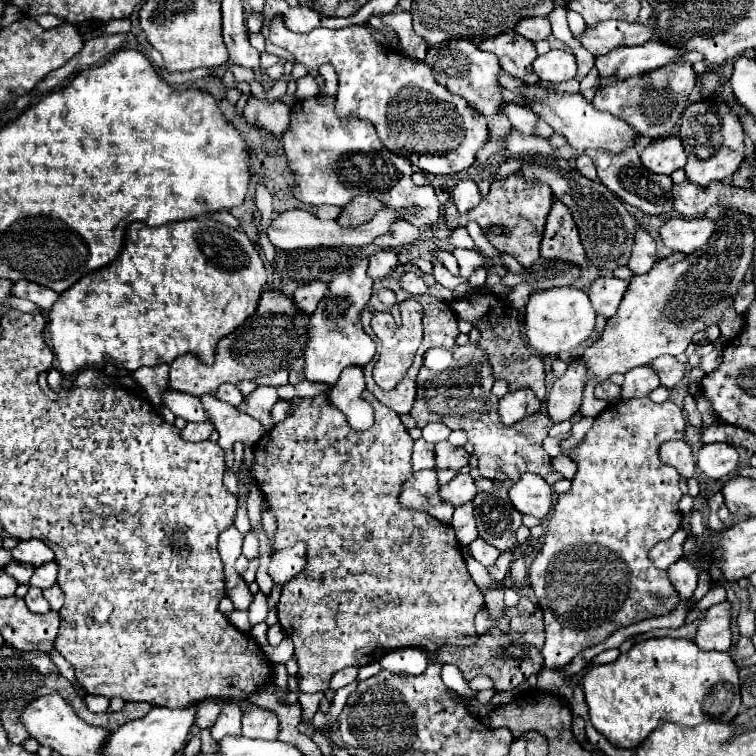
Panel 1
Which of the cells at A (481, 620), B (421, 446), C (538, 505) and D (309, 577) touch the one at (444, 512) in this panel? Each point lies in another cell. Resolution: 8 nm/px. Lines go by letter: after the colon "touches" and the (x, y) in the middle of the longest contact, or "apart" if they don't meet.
A: apart
B: touches (424, 468)
C: apart
D: touches (415, 509)

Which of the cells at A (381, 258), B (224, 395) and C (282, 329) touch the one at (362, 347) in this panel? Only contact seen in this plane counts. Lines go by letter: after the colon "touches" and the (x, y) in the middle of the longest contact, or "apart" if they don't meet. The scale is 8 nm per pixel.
A: touches (367, 269)
B: apart
C: touches (307, 335)

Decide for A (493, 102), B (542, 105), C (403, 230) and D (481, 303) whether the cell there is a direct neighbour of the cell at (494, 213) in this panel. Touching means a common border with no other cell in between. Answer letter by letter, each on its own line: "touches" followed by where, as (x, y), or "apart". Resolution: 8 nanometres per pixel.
A: apart
B: apart
C: apart
D: apart

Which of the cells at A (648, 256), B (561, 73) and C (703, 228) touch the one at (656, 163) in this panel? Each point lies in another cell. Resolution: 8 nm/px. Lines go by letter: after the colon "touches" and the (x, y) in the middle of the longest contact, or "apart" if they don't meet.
A: apart
B: apart
C: apart

